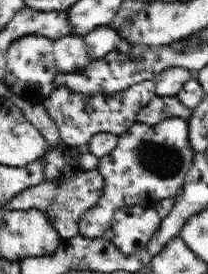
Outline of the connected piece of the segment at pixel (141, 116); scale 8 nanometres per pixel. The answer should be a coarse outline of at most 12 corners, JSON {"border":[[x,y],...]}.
{"border":[[156,95],[137,111],[135,122],[155,125],[186,119],[189,109],[177,96]]}

